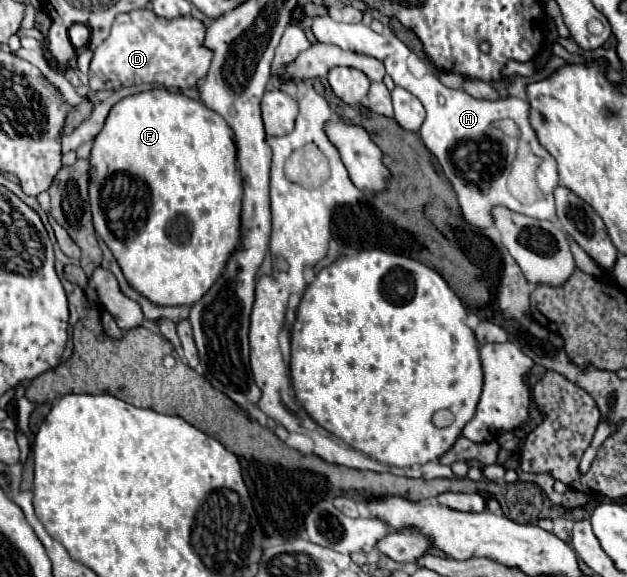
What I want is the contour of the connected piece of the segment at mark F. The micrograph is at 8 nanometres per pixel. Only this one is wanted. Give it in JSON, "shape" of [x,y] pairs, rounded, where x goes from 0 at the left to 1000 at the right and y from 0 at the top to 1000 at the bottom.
{"shape":[[[241,154],[219,165],[206,165],[193,172],[174,196],[164,224],[148,244],[145,258],[145,317],[142,317],[142,355],[148,369],[148,386],[155,407],[171,421],[177,438],[183,442],[203,490],[225,511],[231,511],[241,525],[250,529],[308,529],[359,470],[359,456],[365,442],[378,435],[378,421],[384,421],[384,296],[378,289],[378,262],[372,248],[372,227],[359,213],[352,199],[330,189],[324,179],[295,168],[292,161],[270,161],[266,154]]]}

